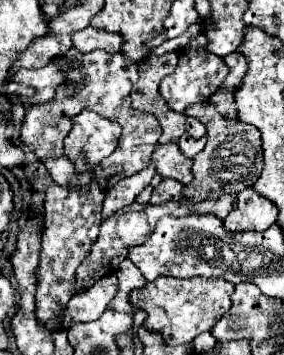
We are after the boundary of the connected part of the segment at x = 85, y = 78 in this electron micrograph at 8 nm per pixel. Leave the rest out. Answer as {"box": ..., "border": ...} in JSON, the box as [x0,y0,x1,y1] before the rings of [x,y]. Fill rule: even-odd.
{"box":[19,48,161,190],"border":[[[71,48],[65,58],[73,66],[65,72],[65,84],[57,88],[57,94],[51,102],[39,104],[33,114],[25,114],[19,138],[35,154],[35,158],[47,168],[47,172],[51,174],[51,178],[57,184],[73,186],[73,188],[79,186],[79,188],[87,190],[91,184],[91,178],[95,178],[101,184],[101,188],[107,190],[113,184],[117,184],[119,180],[123,180],[131,174],[137,174],[139,170],[143,170],[149,164],[151,152],[155,150],[159,134],[161,134],[161,126],[153,116],[141,114],[131,108],[129,94],[131,94],[133,84],[139,80],[135,62],[131,62],[123,54],[107,54],[105,50],[81,54],[75,48]],[[85,108],[95,110],[99,116],[117,122],[123,128],[123,134],[119,140],[119,150],[115,150],[115,154],[105,158],[93,174],[87,174],[87,172],[75,174],[75,168],[63,156],[63,130],[67,130],[65,132],[65,136],[67,136],[71,130],[71,124],[73,124],[71,118],[77,116]],[[39,118],[41,118],[41,122],[39,122]]]}

